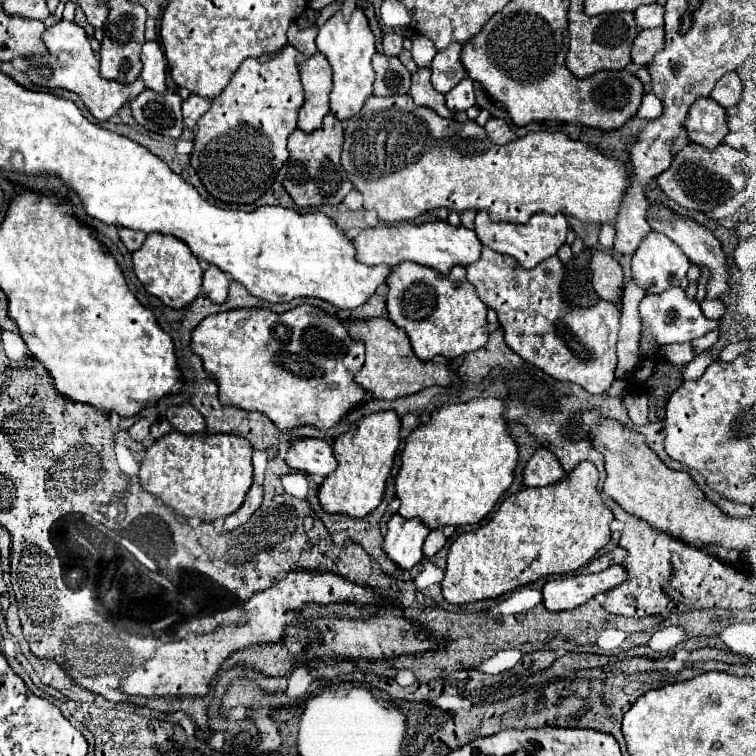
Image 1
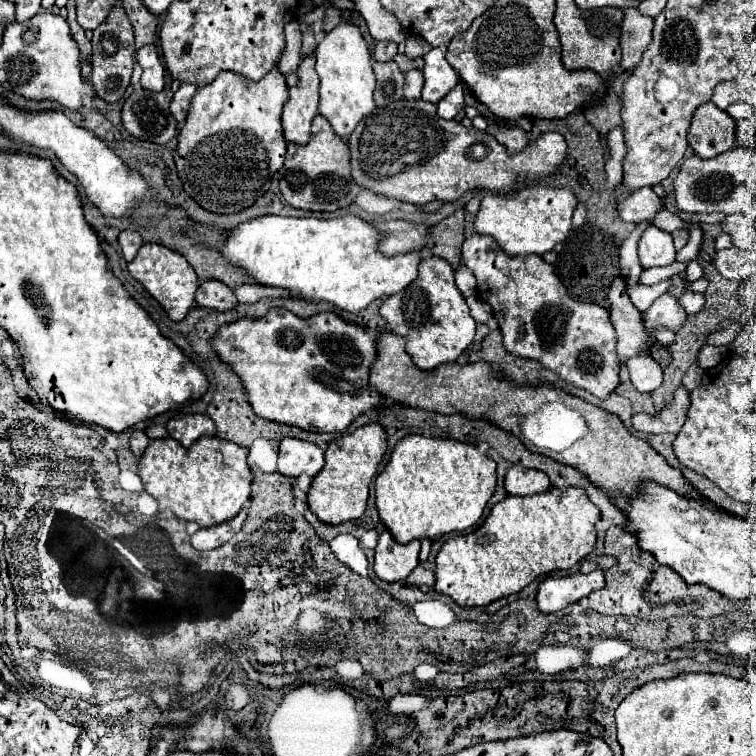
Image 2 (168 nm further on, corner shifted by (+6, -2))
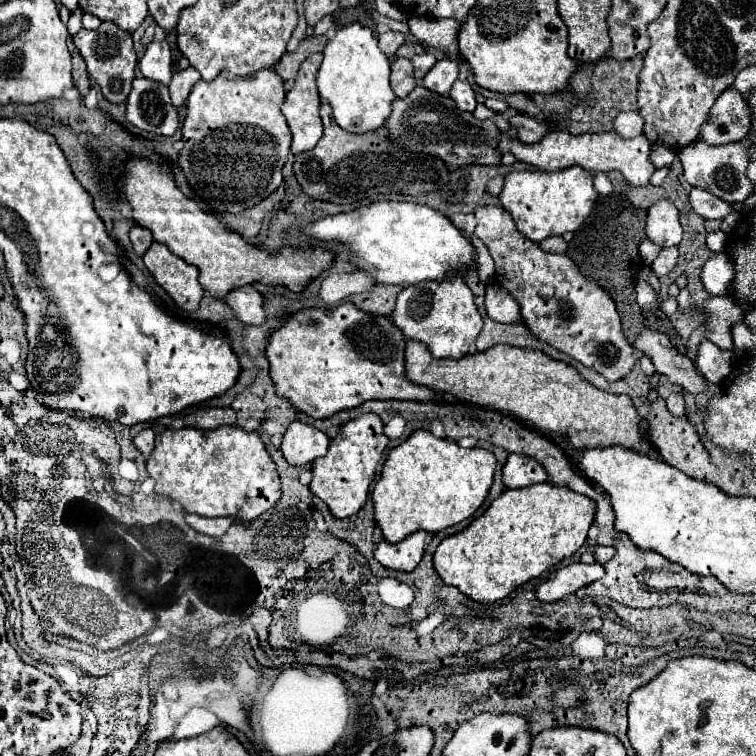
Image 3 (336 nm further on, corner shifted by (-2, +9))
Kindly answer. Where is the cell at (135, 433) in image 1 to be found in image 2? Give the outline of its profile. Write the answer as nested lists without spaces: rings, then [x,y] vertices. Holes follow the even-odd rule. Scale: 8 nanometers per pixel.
[[[136,430],[136,432],[132,434],[132,438],[130,438],[130,450],[134,452],[136,458],[140,458],[146,446],[148,446],[148,436],[146,436],[142,430]]]

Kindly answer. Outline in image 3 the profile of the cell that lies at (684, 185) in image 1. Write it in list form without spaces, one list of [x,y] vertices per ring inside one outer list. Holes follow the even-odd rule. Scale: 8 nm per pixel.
[[[692,141],[684,147],[680,147],[678,159],[682,161],[684,179],[692,187],[702,187],[726,203],[746,201],[754,193],[754,183],[746,175],[746,169],[750,165],[750,157],[740,141],[726,143],[726,145],[708,145],[704,141]]]

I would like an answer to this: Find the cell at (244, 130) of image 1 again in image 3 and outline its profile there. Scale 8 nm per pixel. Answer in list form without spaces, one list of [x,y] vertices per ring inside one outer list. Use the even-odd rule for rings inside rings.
[[[262,69],[248,77],[220,73],[214,81],[198,81],[188,97],[188,115],[182,123],[182,149],[178,167],[188,187],[216,213],[240,213],[264,201],[282,183],[282,167],[290,155],[290,129],[280,111],[284,103],[284,81],[274,69]]]

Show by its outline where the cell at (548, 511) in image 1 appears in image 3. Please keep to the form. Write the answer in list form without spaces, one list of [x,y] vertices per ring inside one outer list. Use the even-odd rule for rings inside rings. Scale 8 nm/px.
[[[552,483],[506,489],[464,531],[440,541],[434,551],[434,569],[446,585],[458,587],[470,599],[494,603],[574,555],[586,543],[594,513],[592,499]]]

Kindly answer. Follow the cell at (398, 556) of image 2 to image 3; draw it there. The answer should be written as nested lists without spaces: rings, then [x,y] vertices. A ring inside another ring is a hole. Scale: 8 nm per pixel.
[[[412,533],[396,545],[380,541],[374,549],[374,559],[386,569],[412,571],[420,563],[424,547],[426,547],[426,533]]]

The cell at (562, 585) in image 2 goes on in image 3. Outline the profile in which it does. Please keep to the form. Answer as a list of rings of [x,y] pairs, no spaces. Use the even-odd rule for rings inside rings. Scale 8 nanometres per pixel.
[[[584,563],[566,565],[562,569],[558,569],[552,579],[548,579],[536,587],[536,599],[546,601],[546,603],[558,601],[566,595],[576,593],[580,587],[586,587],[600,577],[604,577],[602,565],[596,565],[596,563],[592,563],[592,565],[584,565]]]

